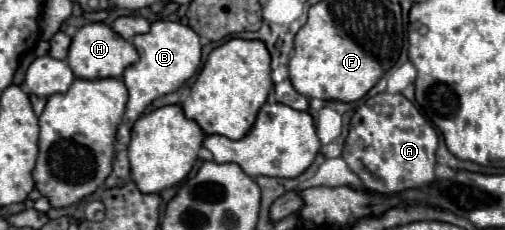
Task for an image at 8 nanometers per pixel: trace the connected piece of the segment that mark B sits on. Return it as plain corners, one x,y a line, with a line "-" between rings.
156,20
150,24
150,32
148,34
138,34
134,36
132,44
136,46
140,60
132,66
128,66
124,70
124,84
128,86
130,98
126,104
126,114
124,114
124,124
118,126
118,134
116,140
120,144
128,144
130,142
130,128
136,122
136,118
144,112
144,108
168,94
178,90
188,78
194,76
196,68
200,66
200,56
202,56
202,44
200,44
200,36
190,28
184,26
180,22
170,22
170,20

